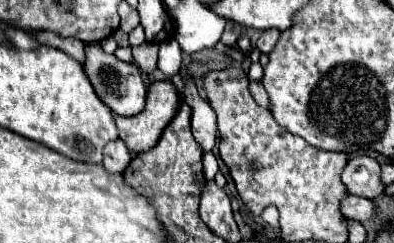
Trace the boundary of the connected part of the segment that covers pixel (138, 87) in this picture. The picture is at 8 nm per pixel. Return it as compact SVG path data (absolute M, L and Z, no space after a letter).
M87 43L85 45L85 73L97 93L97 97L115 113L115 115L137 115L143 105L145 105L145 97L147 97L147 87L141 79L141 71L135 63L125 63L119 61L115 55L109 55L101 49L99 43Z

